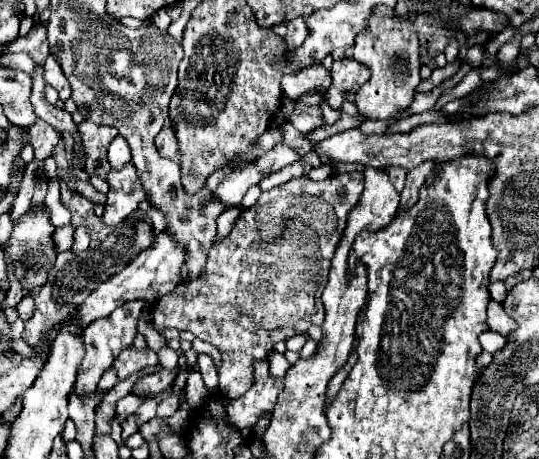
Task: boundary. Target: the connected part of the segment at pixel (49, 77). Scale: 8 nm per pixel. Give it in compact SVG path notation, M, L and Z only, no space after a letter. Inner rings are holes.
M49 57L49 59L47 59L47 63L43 65L43 77L45 77L45 81L47 81L49 85L53 85L53 87L57 89L57 93L59 93L59 99L61 99L61 101L67 101L67 99L71 97L69 81L65 79L65 75L63 75L63 71L61 71L59 63L57 63L53 57Z

